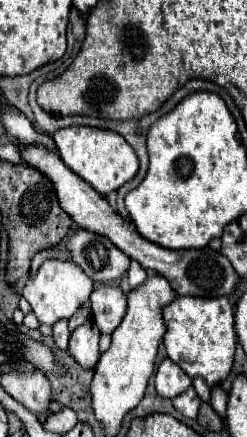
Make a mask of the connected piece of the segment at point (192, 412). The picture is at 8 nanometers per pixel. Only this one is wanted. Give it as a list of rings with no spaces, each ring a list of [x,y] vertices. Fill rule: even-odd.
[[[193,387],[173,399],[173,407],[175,407],[179,413],[183,413],[185,417],[189,417],[189,419],[195,419],[195,417],[197,417],[199,405],[201,405],[201,399],[197,397],[197,393],[195,393]]]

